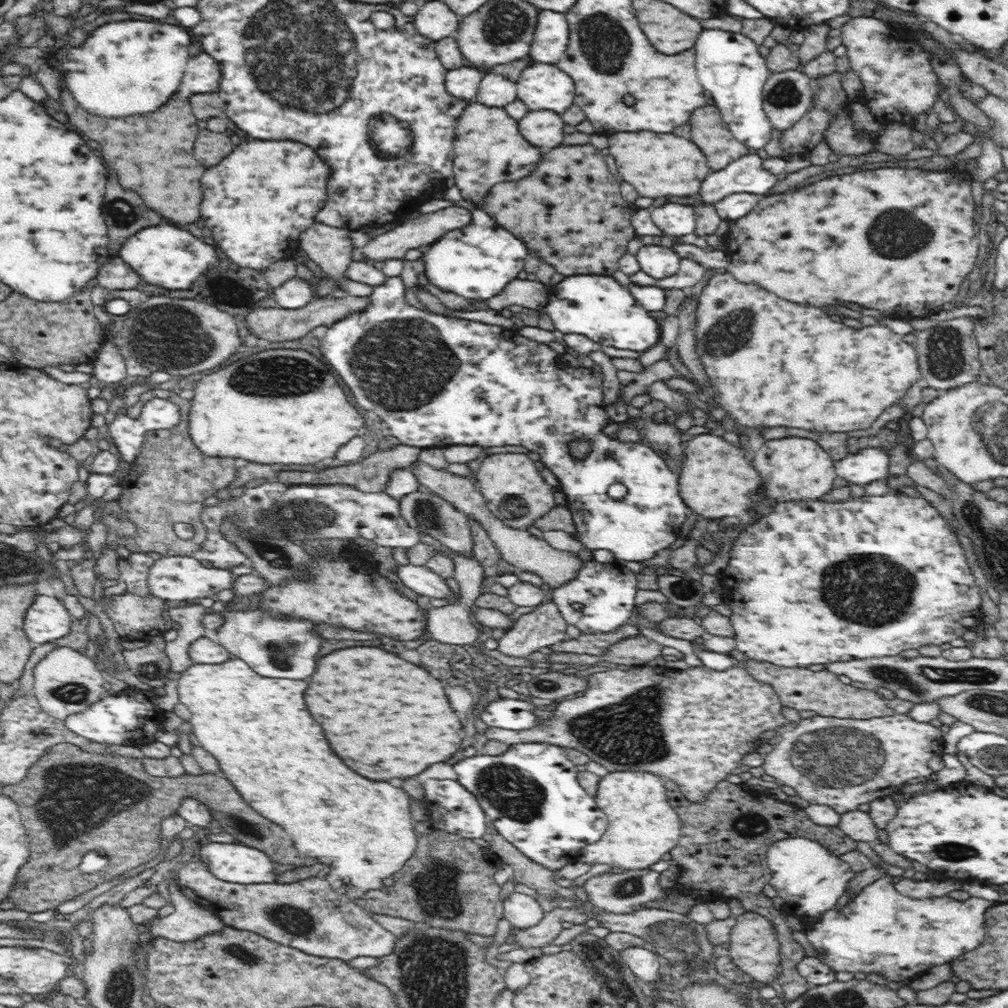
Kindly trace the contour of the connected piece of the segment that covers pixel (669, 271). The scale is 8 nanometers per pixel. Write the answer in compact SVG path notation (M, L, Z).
M644 245L635 254L640 268L652 278L666 278L676 274L682 260L670 247Z

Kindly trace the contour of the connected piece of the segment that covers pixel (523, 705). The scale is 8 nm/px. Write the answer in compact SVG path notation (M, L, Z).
M496 700L484 707L480 716L489 727L510 730L536 728L536 716L532 714L534 706L522 700Z

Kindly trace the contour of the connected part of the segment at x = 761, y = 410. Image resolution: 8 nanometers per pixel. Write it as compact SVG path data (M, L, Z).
M721 271L711 277L695 312L696 352L710 381L704 392L738 424L748 428L798 428L816 433L868 430L872 422L896 404L914 382L922 382L916 349L890 328L850 328L834 322L814 306L796 306L768 293L760 285L742 283Z

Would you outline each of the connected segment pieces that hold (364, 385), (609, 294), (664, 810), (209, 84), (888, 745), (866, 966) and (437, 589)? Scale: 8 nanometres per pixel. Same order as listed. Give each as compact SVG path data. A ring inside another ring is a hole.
M387 277L386 282L380 286L373 287L370 298L370 306L364 312L356 312L356 314L348 314L346 318L333 326L326 328L326 336L319 340L319 349L321 350L324 360L334 368L334 372L344 380L344 384L350 388L350 392L356 398L356 404L378 412L380 416L384 416L386 410L392 410L392 402L396 400L394 408L404 412L400 414L400 418L394 422L396 424L396 432L400 430L400 444L412 446L414 448L437 448L450 447L453 445L465 446L482 446L484 448L490 446L522 446L528 451L537 452L541 456L541 461L545 464L550 472L553 472L558 478L565 497L567 498L566 506L570 509L573 521L577 530L577 536L583 542L585 548L590 550L610 550L614 553L617 561L630 560L630 562L641 562L654 558L659 550L668 548L672 542L676 542L679 538L680 526L686 520L688 508L682 502L682 498L678 496L678 476L674 472L670 472L664 464L664 460L656 454L653 448L646 448L641 443L634 442L614 442L613 437L607 436L602 432L604 426L609 424L608 413L606 413L607 404L604 403L604 394L602 393L602 376L598 372L590 368L561 368L559 354L556 353L548 344L535 342L521 336L514 329L504 329L500 326L492 326L492 324L482 324L482 322L472 322L472 320L460 320L460 318L449 318L448 316L438 316L432 314L428 310L418 310L408 304L405 298L404 283L401 277ZM575 441L590 441L592 447L589 453L581 459L574 459L570 455L569 445ZM610 484L624 484L628 489L628 494L624 500L616 501L608 495L608 486Z
M580 274L564 277L558 284L547 288L545 312L556 330L564 335L582 334L604 346L620 350L645 352L661 340L661 330L656 320L648 314L627 287L610 275Z
M616 770L600 779L595 802L607 817L605 834L578 855L580 862L597 867L642 870L662 860L681 838L681 821L666 797L666 780L650 771Z
M200 52L188 60L188 68L182 84L190 88L193 95L216 93L220 84L220 66L208 53Z
M894 714L887 717L870 716L870 720L840 719L816 715L810 718L801 718L796 724L806 724L808 730L824 730L824 728L838 728L838 726L850 726L858 728L862 732L874 734L882 750L886 752L886 762L882 766L882 788L904 784L908 780L927 778L933 774L933 770L928 766L928 761L938 755L943 754L942 730L924 721L918 722L908 715Z
M886 873L880 879L865 886L842 908L835 907L818 916L820 922L808 932L808 940L820 952L822 964L836 972L876 972L894 982L906 982L930 966L953 961L954 958L974 950L986 940L986 910L992 906L990 900L970 898L966 902L956 902L948 896L944 898L924 898L912 900L902 896L894 887L893 876Z
M416 565L396 566L398 579L404 586L412 589L418 596L429 596L430 598L444 598L452 602L452 590L446 584L444 578L441 578L436 571L428 567Z

